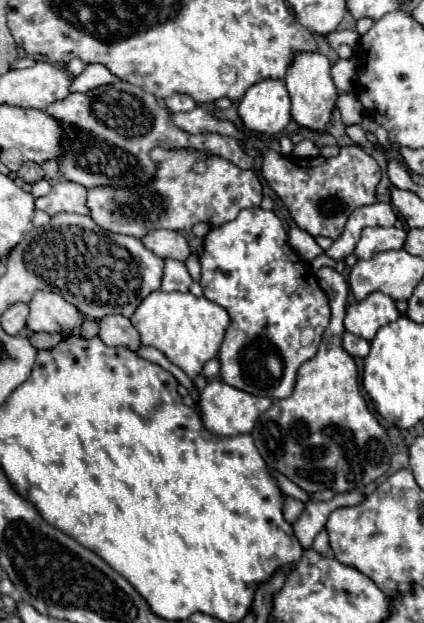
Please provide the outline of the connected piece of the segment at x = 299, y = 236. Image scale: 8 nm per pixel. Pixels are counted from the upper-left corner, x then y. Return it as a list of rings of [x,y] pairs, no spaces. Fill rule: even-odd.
[[[294,226],[288,234],[288,244],[292,246],[292,250],[302,258],[302,260],[312,260],[314,256],[320,254],[320,246],[314,240],[314,236],[310,236],[308,232],[300,230],[298,226]]]

